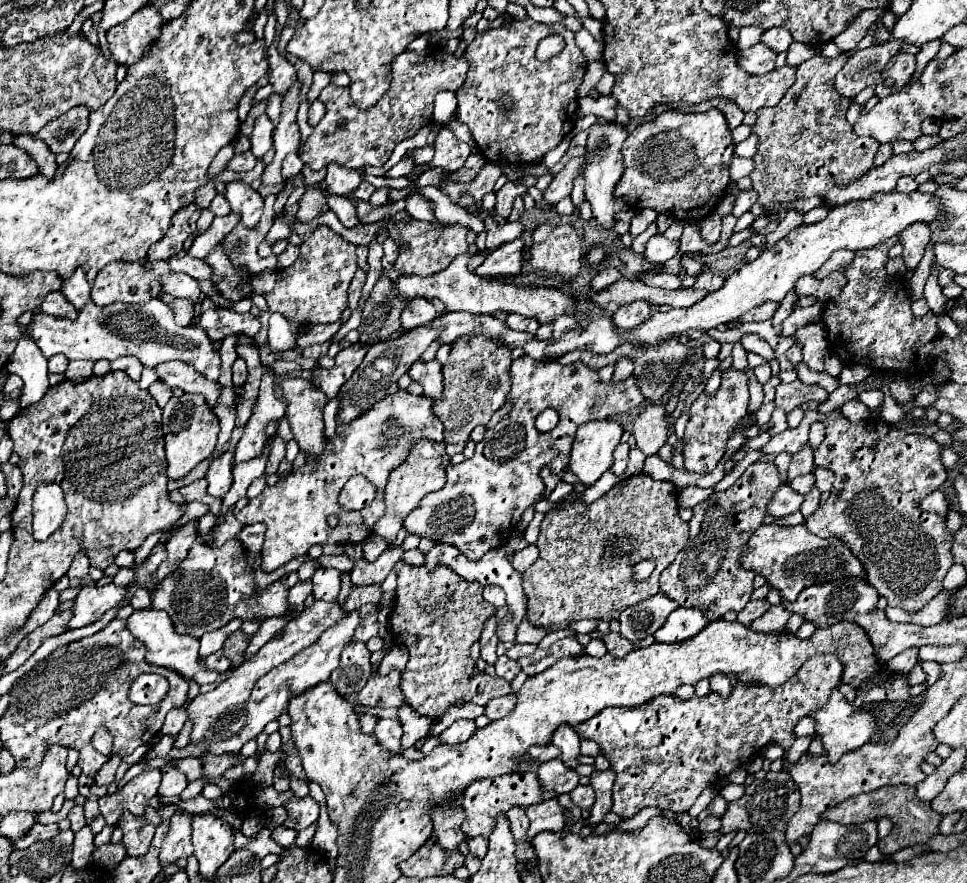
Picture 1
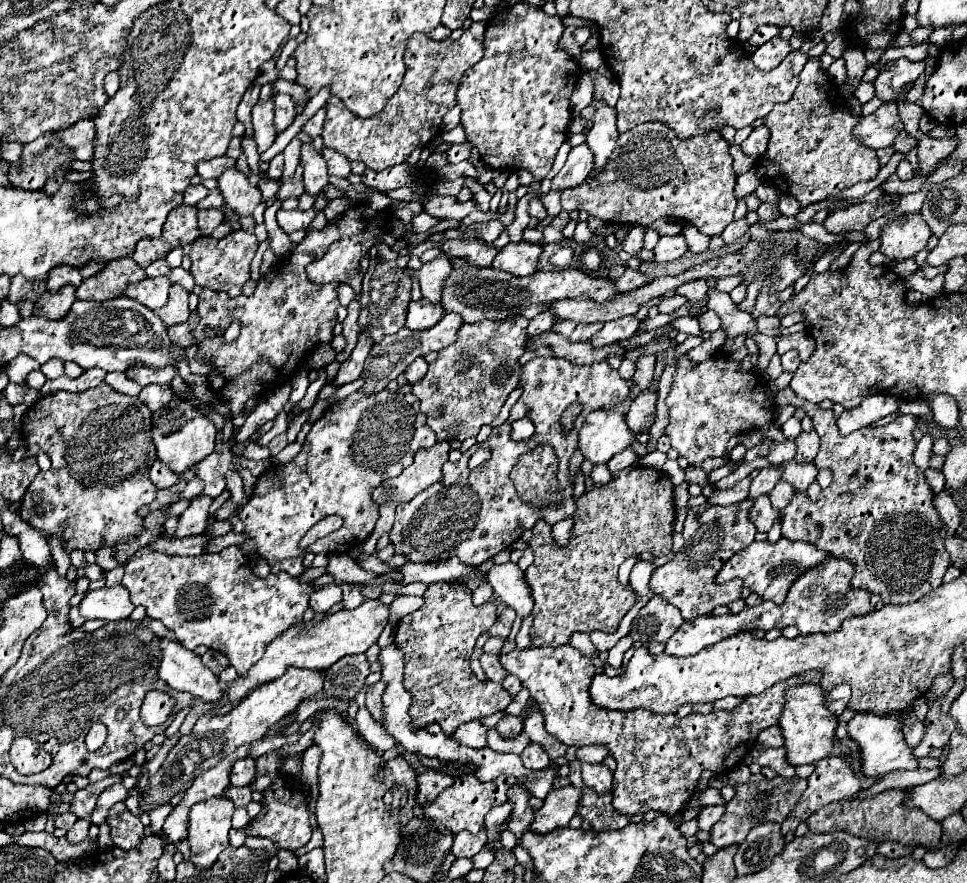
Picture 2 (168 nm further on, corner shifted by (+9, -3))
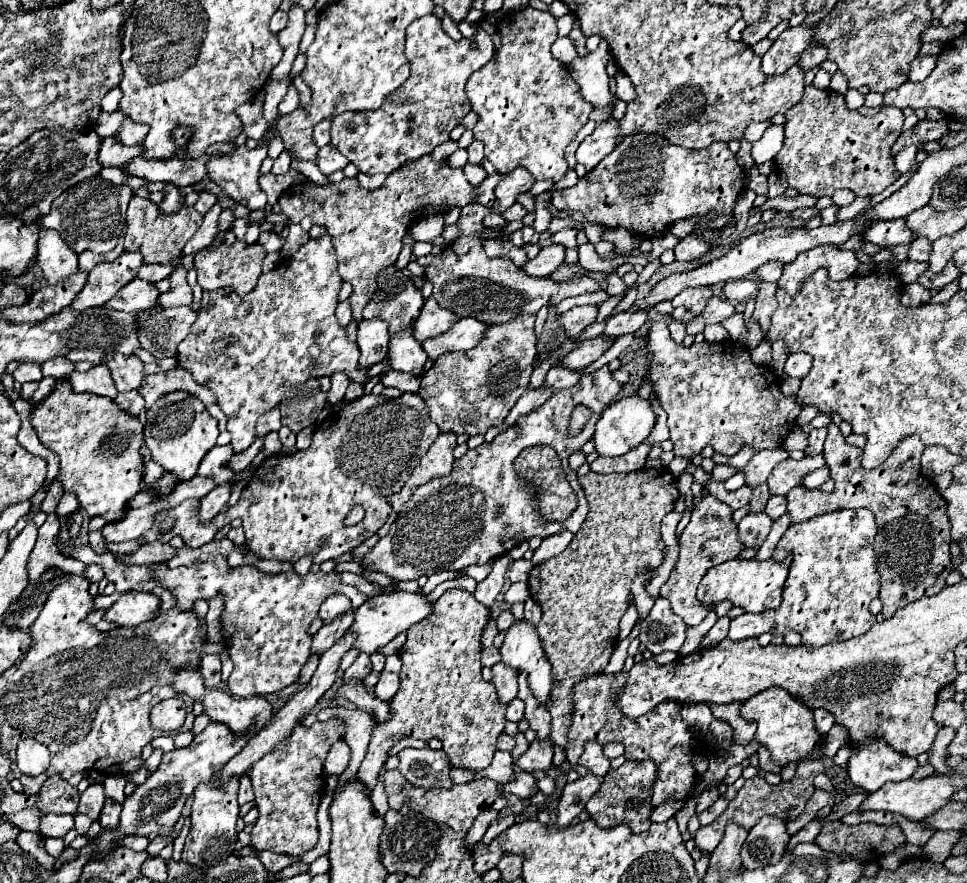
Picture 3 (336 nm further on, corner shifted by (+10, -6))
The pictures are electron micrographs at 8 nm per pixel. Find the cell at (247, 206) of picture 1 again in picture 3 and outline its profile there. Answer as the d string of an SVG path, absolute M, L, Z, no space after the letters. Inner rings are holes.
M238 146L232 154L226 156L212 156L208 162L208 178L214 178L214 182L234 200L234 202L244 202L250 210L258 210L266 206L266 194L258 186L258 176L260 176L260 166L262 160L268 156L268 146L258 146L254 150L248 150L244 146Z

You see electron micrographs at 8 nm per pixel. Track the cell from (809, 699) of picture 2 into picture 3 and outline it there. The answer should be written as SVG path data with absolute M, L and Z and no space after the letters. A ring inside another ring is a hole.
M772 688L764 690L740 706L740 716L748 722L756 722L754 738L768 748L772 764L786 766L788 762L798 762L806 758L820 740L820 734L814 730L812 710L808 710L798 698L792 698L786 690Z

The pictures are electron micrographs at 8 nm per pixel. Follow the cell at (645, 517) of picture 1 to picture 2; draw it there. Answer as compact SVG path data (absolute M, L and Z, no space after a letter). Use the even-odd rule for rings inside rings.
M631 467L631 469L627 469L627 471L619 471L619 473L615 473L613 475L613 479L605 485L605 487L593 487L593 489L589 489L583 497L579 497L577 499L577 511L573 513L573 531L571 531L571 541L565 545L565 547L561 547L555 539L553 539L553 529L551 529L551 525L547 523L547 521L537 521L535 523L535 527L533 527L533 537L531 537L531 541L529 541L529 547L533 549L533 553L535 553L535 561L533 561L533 565L525 571L525 581L529 583L529 587L531 587L531 597L533 597L533 601L535 601L535 607L533 607L533 625L531 625L531 643L535 645L535 647L559 647L559 645L563 645L563 643L569 643L569 635L573 633L573 631L585 631L585 633L589 633L589 631L593 631L593 629L601 629L601 631L605 631L605 633L615 633L617 631L617 627L619 627L619 621L623 619L623 615L635 605L635 601L637 601L637 593L631 589L631 587L623 587L619 581L617 581L617 569L619 569L619 565L629 557L629 555L639 555L639 553L645 553L645 551L649 551L649 553L653 553L653 555L669 555L671 553L671 549L673 549L673 541L671 541L671 533L673 533L673 523L675 523L675 505L673 505L673 483L671 483L671 479L663 473L663 471L657 471L657 469L647 469L647 467Z

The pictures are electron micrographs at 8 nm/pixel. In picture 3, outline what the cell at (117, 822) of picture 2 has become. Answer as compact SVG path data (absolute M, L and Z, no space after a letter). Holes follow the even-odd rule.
M106 798L104 808L100 812L100 818L98 818L98 824L102 828L116 828L118 820L120 820L120 812L122 812L122 804L118 804L112 798Z

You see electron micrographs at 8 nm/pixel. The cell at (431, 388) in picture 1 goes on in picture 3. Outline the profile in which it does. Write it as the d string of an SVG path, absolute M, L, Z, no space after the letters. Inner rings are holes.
M412 326L398 330L390 338L390 352L388 352L390 364L394 370L410 372L410 374L422 374L424 362L428 360L422 344L414 338Z

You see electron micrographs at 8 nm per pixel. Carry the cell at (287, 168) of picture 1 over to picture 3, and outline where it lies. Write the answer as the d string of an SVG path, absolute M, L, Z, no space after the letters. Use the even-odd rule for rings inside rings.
M284 150L284 152L280 154L280 158L274 162L272 174L286 174L286 172L290 170L290 162L292 162L292 158L290 158L290 154Z

